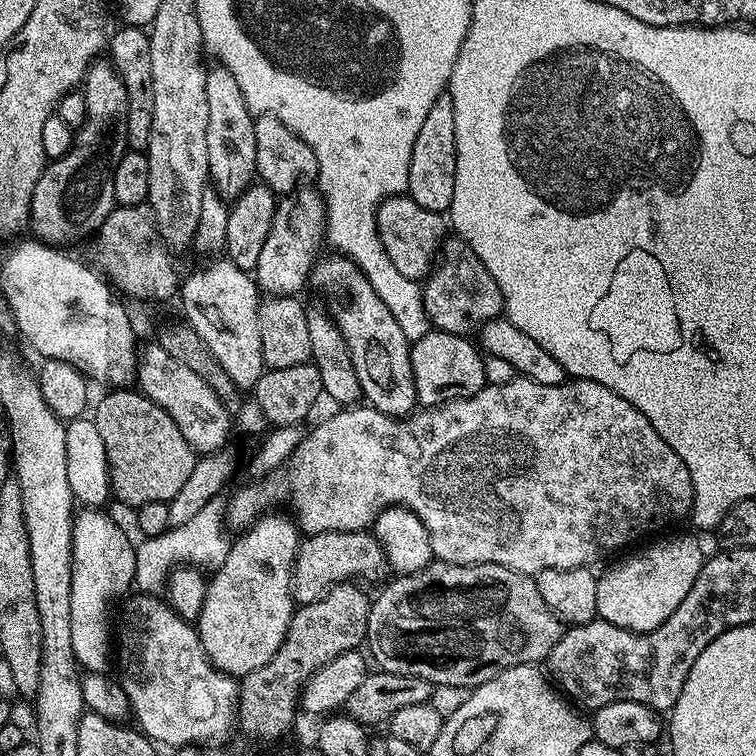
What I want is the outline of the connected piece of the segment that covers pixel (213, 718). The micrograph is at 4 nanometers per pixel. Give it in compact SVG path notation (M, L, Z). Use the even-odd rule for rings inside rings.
M148 592L135 593L126 604L122 616L118 618L116 624L116 666L120 668L120 677L118 677L121 688L126 690L126 696L129 703L129 711L133 719L137 720L135 723L137 727L144 732L146 736L155 743L162 743L170 746L170 748L189 747L189 746L212 746L217 742L224 742L228 735L231 734L232 728L234 732L234 725L238 720L238 705L240 703L240 690L237 681L233 677L228 676L224 672L219 672L217 668L209 662L208 655L205 654L205 648L201 644L199 631L183 616L177 615L175 609L172 608L167 601L154 597L157 595Z

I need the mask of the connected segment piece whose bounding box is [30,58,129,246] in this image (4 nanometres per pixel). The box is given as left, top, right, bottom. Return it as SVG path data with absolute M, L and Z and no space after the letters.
M100 58L88 68L84 76L82 91L86 98L86 122L75 129L72 149L62 158L51 161L38 178L38 186L32 191L30 228L43 243L53 246L68 246L71 240L99 233L102 222L117 207L114 198L114 170L118 162L129 151L126 118L128 117L128 95L122 78L116 72L111 59Z

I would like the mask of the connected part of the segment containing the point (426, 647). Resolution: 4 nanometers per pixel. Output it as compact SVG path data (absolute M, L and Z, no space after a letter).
M433 559L422 570L397 575L370 604L366 648L382 672L414 674L433 686L458 686L469 690L498 678L502 670L547 661L558 642L562 621L542 602L531 576L497 564L448 564Z

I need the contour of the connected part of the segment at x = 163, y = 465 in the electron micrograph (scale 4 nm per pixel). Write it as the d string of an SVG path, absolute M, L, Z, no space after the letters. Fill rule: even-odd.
M132 390L105 391L108 393L97 404L95 401L94 419L106 445L111 495L135 510L146 502L172 500L190 477L198 456L162 406L139 390L128 391Z

